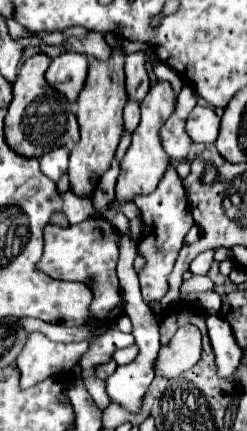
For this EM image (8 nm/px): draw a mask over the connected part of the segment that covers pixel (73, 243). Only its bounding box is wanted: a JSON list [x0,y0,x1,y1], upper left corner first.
[39,216,123,318]

